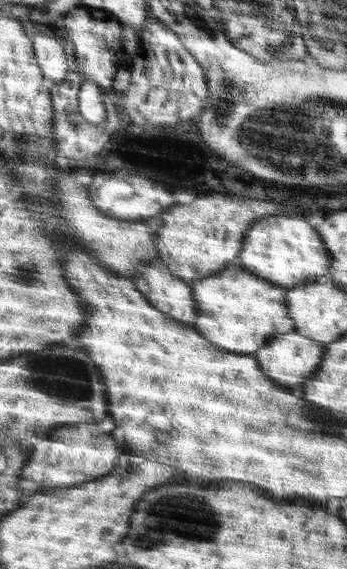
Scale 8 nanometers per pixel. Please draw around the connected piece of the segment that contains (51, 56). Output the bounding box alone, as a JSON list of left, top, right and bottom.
[33,33,70,85]

